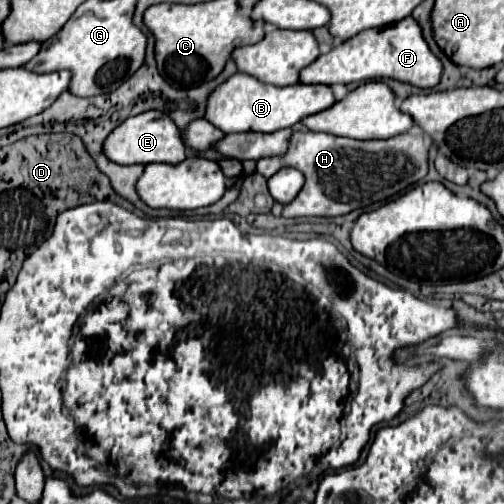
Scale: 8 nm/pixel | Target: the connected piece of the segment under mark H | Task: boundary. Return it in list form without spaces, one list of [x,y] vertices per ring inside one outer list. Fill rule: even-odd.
[[[294,131],[288,151],[284,155],[262,157],[258,161],[258,173],[266,179],[272,177],[282,167],[294,167],[304,175],[304,187],[296,195],[292,203],[282,209],[282,217],[338,217],[346,215],[354,209],[366,207],[376,201],[384,201],[388,197],[398,195],[408,185],[420,181],[428,171],[428,143],[422,135],[396,135],[390,139],[374,139],[374,141],[358,141],[348,137],[336,137],[328,133],[312,133],[312,131]]]

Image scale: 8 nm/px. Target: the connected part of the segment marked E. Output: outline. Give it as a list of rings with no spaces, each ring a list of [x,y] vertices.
[[[146,111],[134,117],[124,119],[104,141],[102,151],[108,159],[118,165],[146,165],[146,163],[170,163],[176,165],[186,159],[186,147],[180,139],[180,129],[172,123],[166,113],[160,111]]]

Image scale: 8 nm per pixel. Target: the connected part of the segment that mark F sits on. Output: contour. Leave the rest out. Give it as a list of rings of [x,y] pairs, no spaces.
[[[406,17],[394,25],[382,29],[360,31],[358,35],[346,39],[342,45],[334,47],[330,53],[320,55],[308,67],[300,71],[300,83],[360,83],[368,79],[396,79],[422,89],[430,89],[440,81],[442,63],[428,49],[418,23]]]

